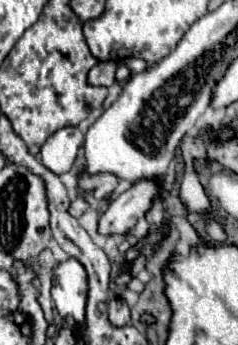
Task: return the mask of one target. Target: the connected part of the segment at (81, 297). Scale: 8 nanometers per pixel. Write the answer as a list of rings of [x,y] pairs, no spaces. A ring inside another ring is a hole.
[[[69,258],[55,266],[51,298],[59,316],[73,318],[77,326],[85,322],[85,302],[87,302],[87,272],[83,264]]]

